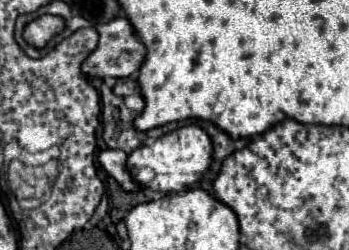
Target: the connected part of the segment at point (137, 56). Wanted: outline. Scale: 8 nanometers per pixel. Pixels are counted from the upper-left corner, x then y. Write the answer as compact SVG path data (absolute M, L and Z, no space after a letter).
M114 18L112 22L98 24L94 28L100 34L100 42L98 42L98 48L86 58L86 62L82 66L82 72L86 76L92 76L92 78L106 78L106 76L112 76L112 78L128 78L128 76L136 74L140 70L140 66L144 64L146 46L134 34L132 24L126 18Z

